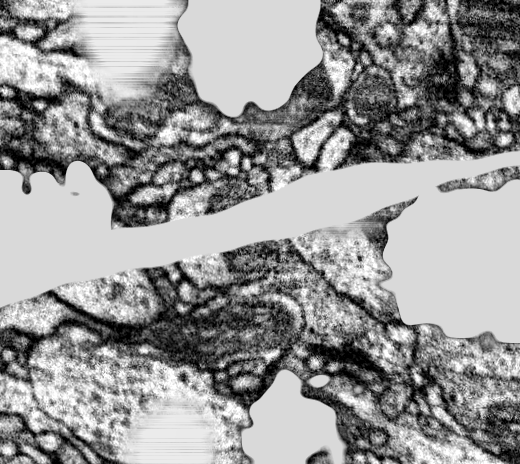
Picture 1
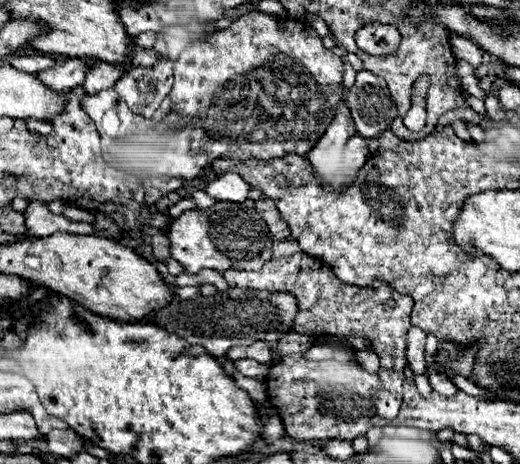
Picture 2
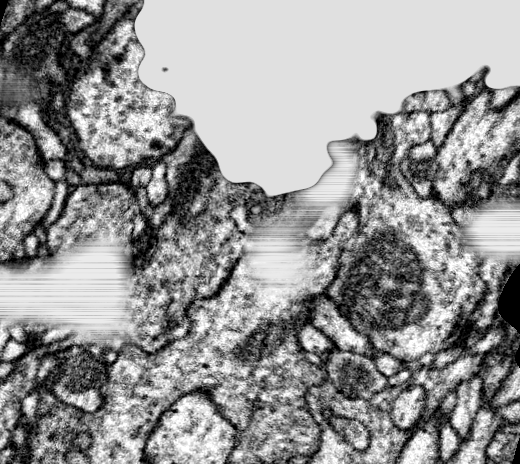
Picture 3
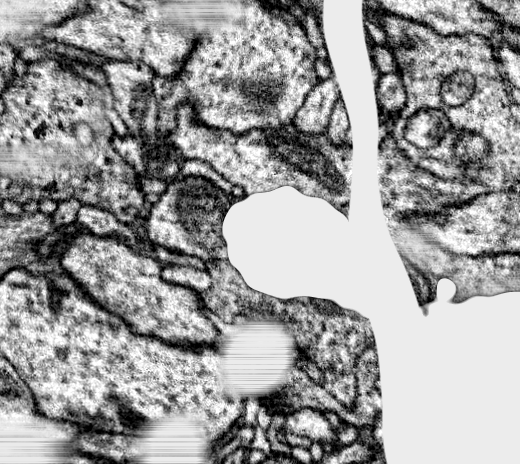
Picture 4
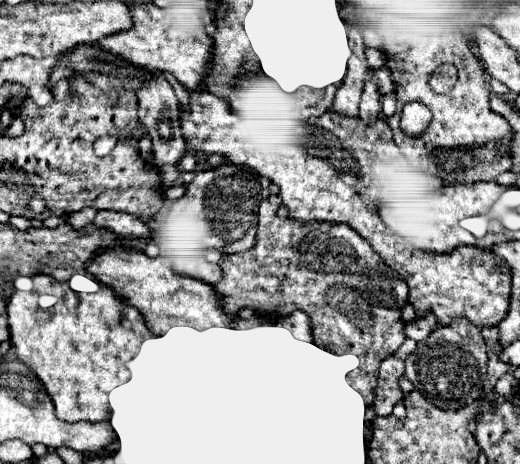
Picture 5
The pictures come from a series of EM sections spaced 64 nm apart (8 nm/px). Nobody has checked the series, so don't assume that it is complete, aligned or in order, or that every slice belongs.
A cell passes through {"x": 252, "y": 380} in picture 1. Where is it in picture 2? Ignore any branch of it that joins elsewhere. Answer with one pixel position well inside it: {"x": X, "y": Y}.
{"x": 248, "y": 367}

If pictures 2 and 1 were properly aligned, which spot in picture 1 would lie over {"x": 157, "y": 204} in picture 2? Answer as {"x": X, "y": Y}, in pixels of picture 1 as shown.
{"x": 158, "y": 176}

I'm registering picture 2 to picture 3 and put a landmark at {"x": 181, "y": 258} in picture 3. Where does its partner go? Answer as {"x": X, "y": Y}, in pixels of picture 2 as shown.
{"x": 311, "y": 303}

